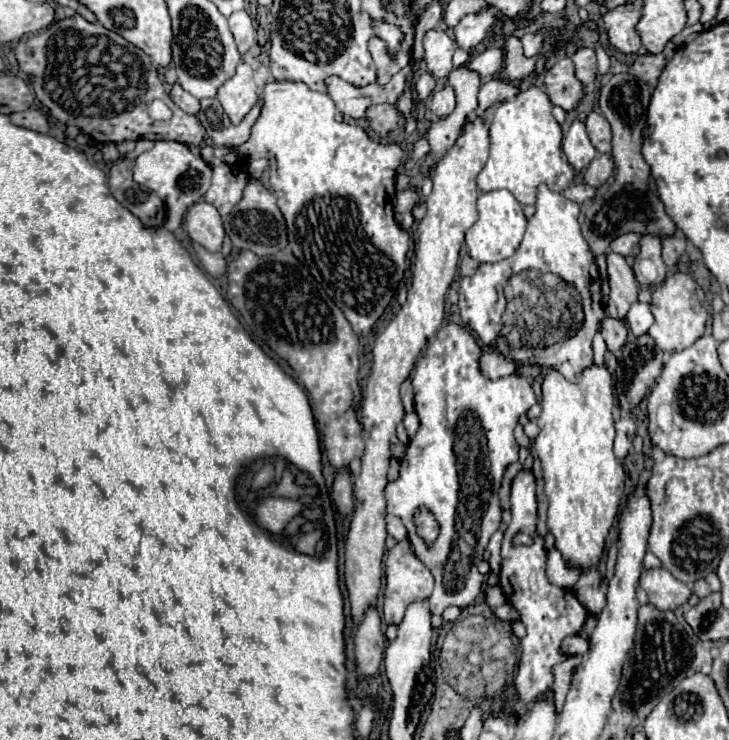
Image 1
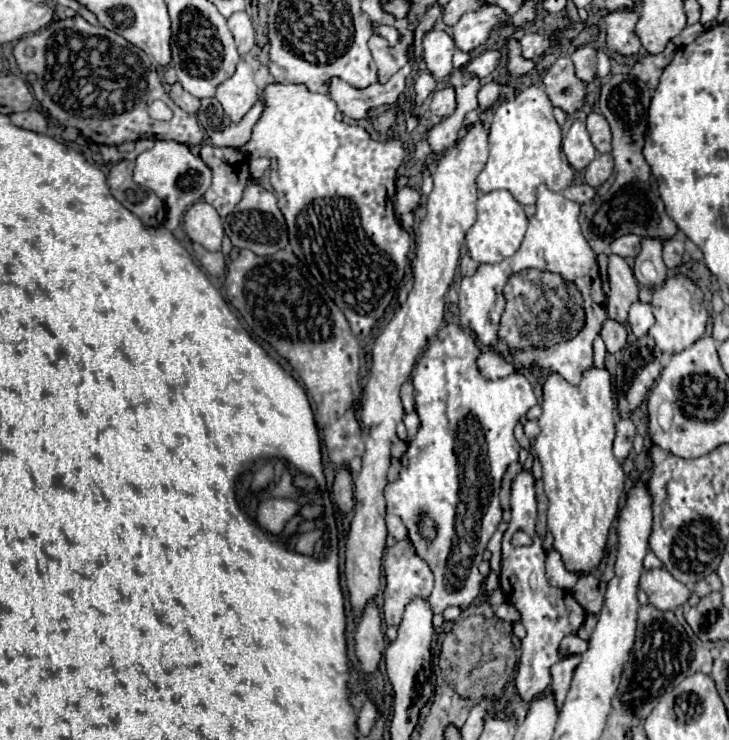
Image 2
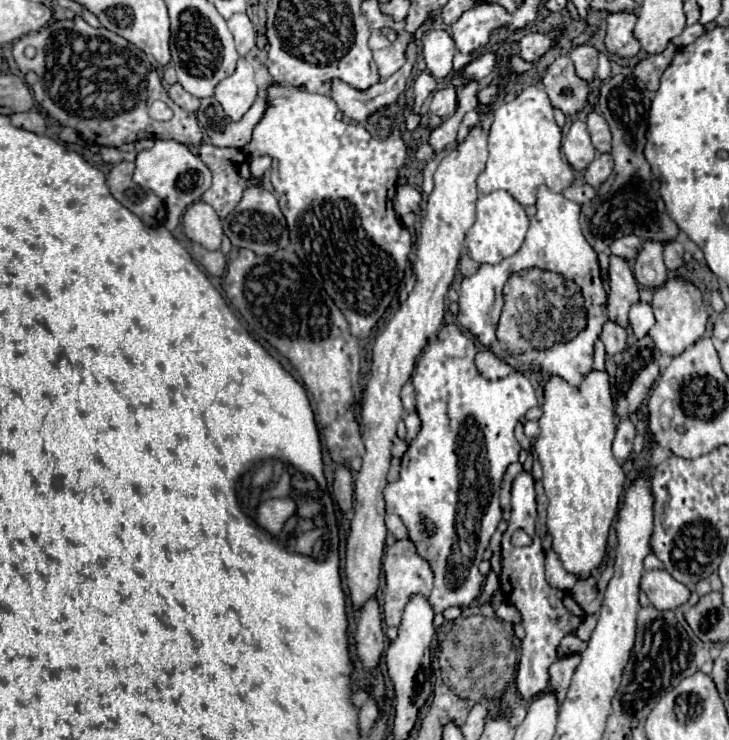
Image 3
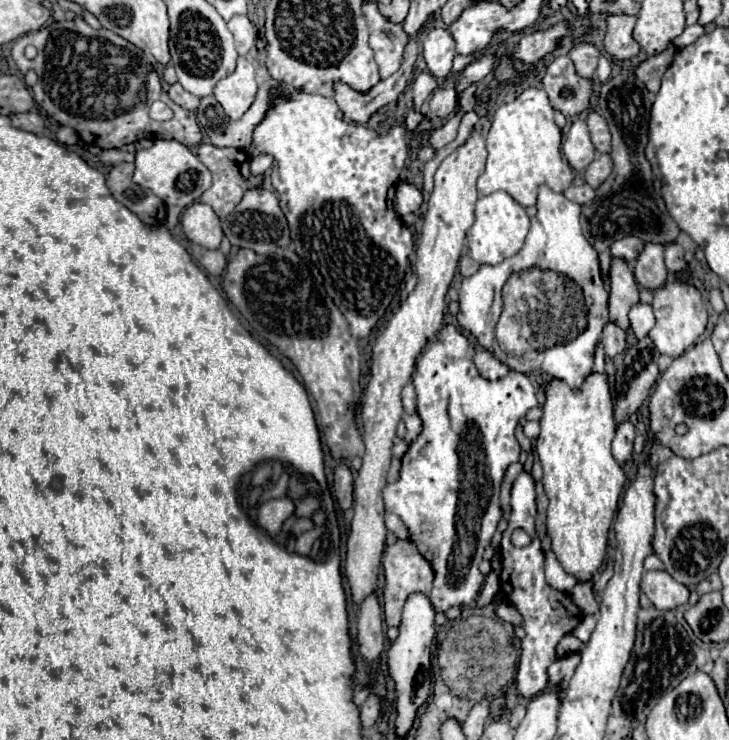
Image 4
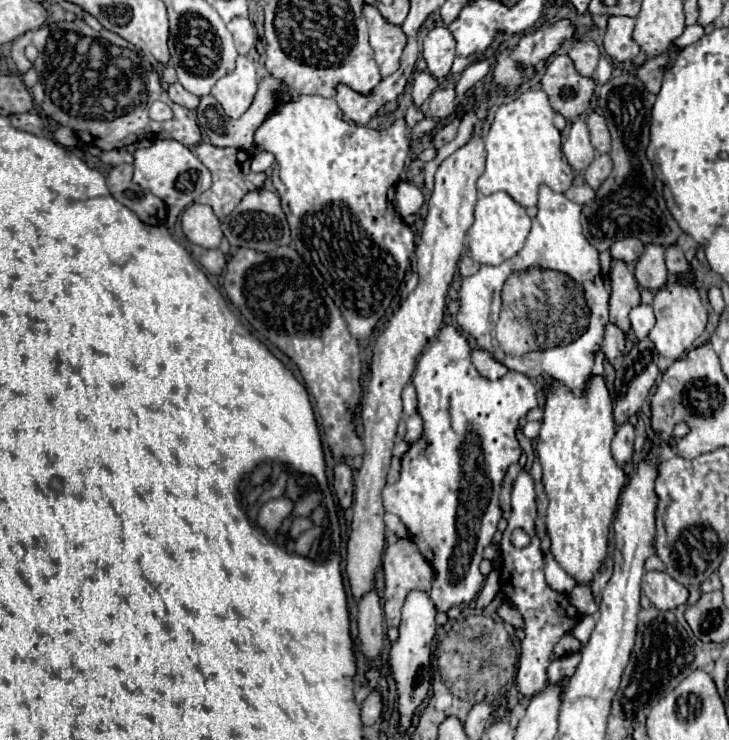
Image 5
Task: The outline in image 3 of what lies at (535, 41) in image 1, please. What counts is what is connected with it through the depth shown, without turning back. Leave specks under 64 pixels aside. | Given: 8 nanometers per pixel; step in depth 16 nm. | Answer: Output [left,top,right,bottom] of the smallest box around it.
[520,28,562,62]

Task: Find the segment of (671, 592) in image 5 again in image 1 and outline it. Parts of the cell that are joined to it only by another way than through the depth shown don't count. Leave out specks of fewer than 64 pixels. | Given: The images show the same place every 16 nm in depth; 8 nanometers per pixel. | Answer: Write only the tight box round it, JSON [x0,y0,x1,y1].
[640,568,692,610]

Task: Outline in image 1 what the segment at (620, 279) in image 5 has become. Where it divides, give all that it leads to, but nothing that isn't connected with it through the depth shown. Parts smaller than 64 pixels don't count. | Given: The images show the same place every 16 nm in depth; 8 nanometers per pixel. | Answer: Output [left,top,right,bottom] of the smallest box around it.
[606,252,638,320]

